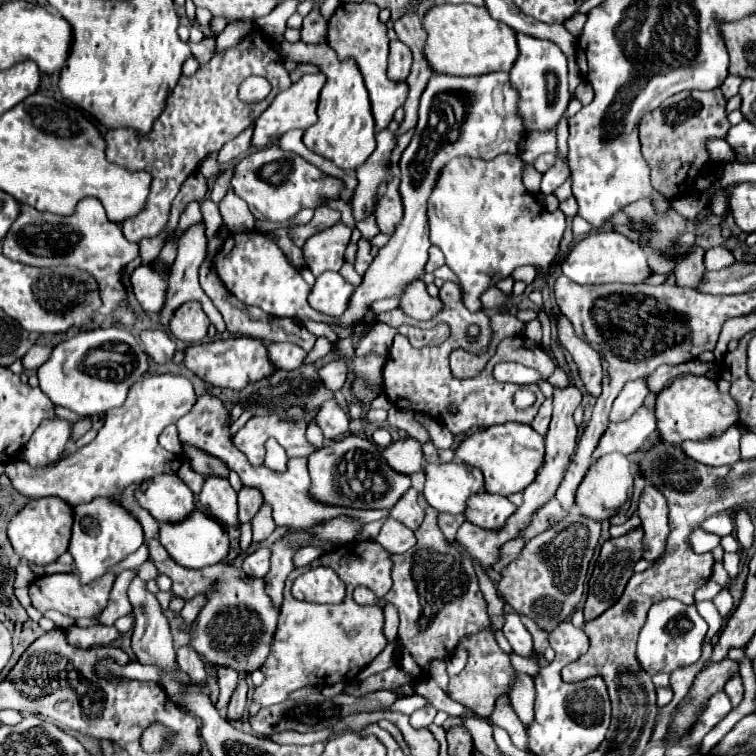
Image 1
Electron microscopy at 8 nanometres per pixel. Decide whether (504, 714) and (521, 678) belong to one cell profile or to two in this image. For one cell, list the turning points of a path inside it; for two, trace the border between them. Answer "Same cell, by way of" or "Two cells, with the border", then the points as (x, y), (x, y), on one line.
Two cells, with the border (507, 694), (516, 715), (518, 715), (519, 720), (525, 726)

